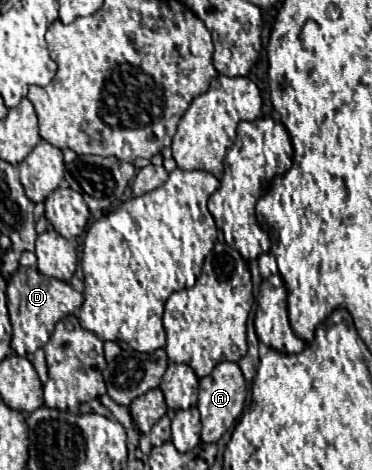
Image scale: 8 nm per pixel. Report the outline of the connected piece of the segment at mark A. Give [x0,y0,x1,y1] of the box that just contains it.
[197,361,247,443]

